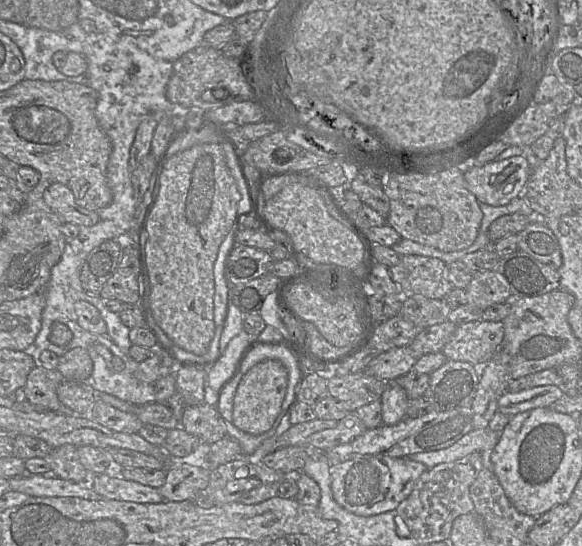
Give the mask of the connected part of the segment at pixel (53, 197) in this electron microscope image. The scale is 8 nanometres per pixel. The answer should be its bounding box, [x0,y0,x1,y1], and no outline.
[43,183,99,226]

